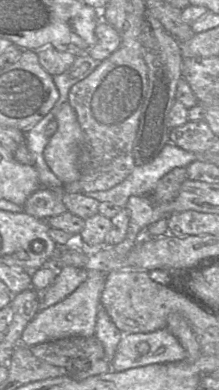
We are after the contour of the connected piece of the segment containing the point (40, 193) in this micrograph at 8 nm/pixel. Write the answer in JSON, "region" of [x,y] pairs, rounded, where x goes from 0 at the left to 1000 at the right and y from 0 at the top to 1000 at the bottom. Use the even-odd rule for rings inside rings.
{"region":[[[183,477],[119,513],[110,544],[178,564],[215,564],[224,556],[274,551],[306,541],[288,521],[288,497],[283,479]]]}

